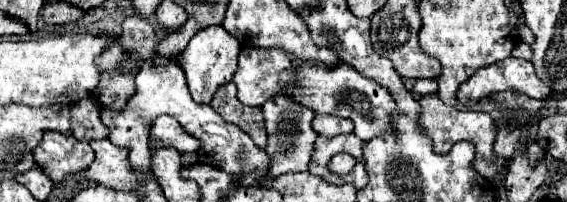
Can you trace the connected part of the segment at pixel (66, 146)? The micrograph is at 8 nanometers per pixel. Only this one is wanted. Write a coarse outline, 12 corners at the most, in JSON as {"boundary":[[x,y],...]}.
{"boundary":[[51,130],[35,146],[37,166],[55,186],[85,172],[89,144]]}

